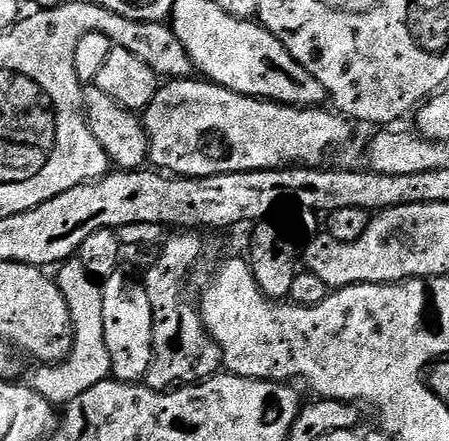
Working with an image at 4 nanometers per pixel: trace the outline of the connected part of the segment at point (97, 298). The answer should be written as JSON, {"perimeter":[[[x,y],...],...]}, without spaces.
{"perimeter":[[[72,259],[58,266],[57,284],[65,295],[71,312],[71,356],[64,361],[48,364],[40,373],[29,378],[32,389],[37,391],[46,401],[56,407],[66,407],[77,395],[89,391],[89,387],[97,387],[97,383],[111,377],[111,359],[109,347],[105,345],[105,319],[103,318],[103,291],[100,282],[85,271],[85,267],[77,259]]]}

